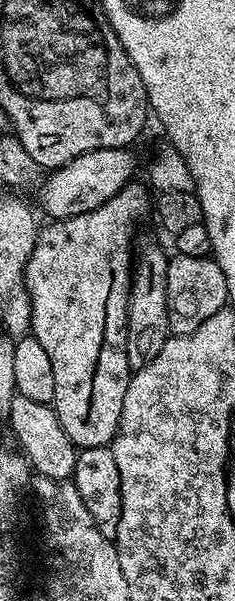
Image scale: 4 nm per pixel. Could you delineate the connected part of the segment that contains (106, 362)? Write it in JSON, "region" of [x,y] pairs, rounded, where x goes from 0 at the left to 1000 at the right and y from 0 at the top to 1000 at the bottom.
{"region":[[[617,306],[532,308],[460,338],[357,358],[268,368],[217,366],[162,383],[149,409],[111,441],[111,481],[132,501],[123,552],[204,584],[230,626],[226,676],[255,697],[255,710],[289,717],[289,730],[336,749],[468,740],[502,720],[511,684],[528,684],[528,657],[562,616],[536,582],[545,544],[545,498],[562,466],[562,414],[570,379],[647,354],[647,321]]]}

